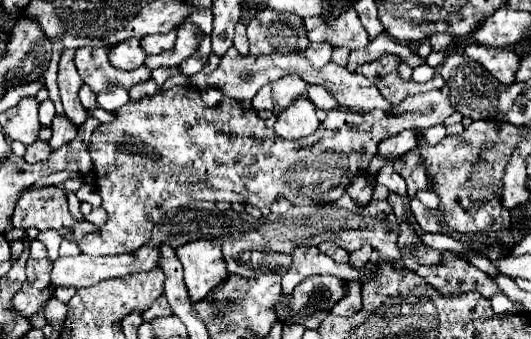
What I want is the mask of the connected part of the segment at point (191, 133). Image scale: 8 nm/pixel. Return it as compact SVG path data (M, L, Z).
M191 86L189 88L171 88L163 94L155 94L155 96L145 96L141 100L129 100L123 108L119 108L115 114L115 122L111 124L101 124L99 130L93 132L93 138L91 138L91 144L89 144L89 152L91 152L91 160L95 164L95 180L97 180L97 192L99 196L103 198L103 208L107 210L109 218L105 222L105 226L101 228L99 234L91 234L89 240L83 238L79 242L79 248L83 254L89 254L89 256L111 256L111 254L123 254L123 252L135 252L137 248L141 248L143 244L147 244L147 240L151 240L153 236L153 228L155 224L161 220L161 216L169 210L169 208L177 208L177 206L185 206L185 204L191 204L191 202L229 202L229 204L235 204L235 202L241 202L241 204L251 204L255 208L267 208L273 204L275 198L283 196L287 198L291 204L295 206L303 206L303 204L327 204L327 202L333 202L337 200L347 184L351 182L351 178L355 176L355 172L359 170L359 166L367 166L369 160L373 158L373 154L377 154L377 146L381 140L401 132L401 130L407 130L407 128L413 128L413 130L423 130L423 128L429 128L429 126L435 126L435 124L443 124L447 116L451 116L455 112L455 108L451 106L451 102L447 100L447 96L443 96L441 90L431 90L431 92L421 92L421 94L413 94L413 96L407 96L403 102L391 106L391 112L383 112L383 110L371 110L371 112L351 112L347 108L339 110L331 110L323 122L323 140L319 138L299 138L299 140L285 140L285 138L279 138L275 136L275 132L271 128L265 126L265 122L257 116L257 110L255 108L243 108L237 100L227 100L223 98L215 108L205 108L203 102L201 102L201 96L199 92L195 92Z

